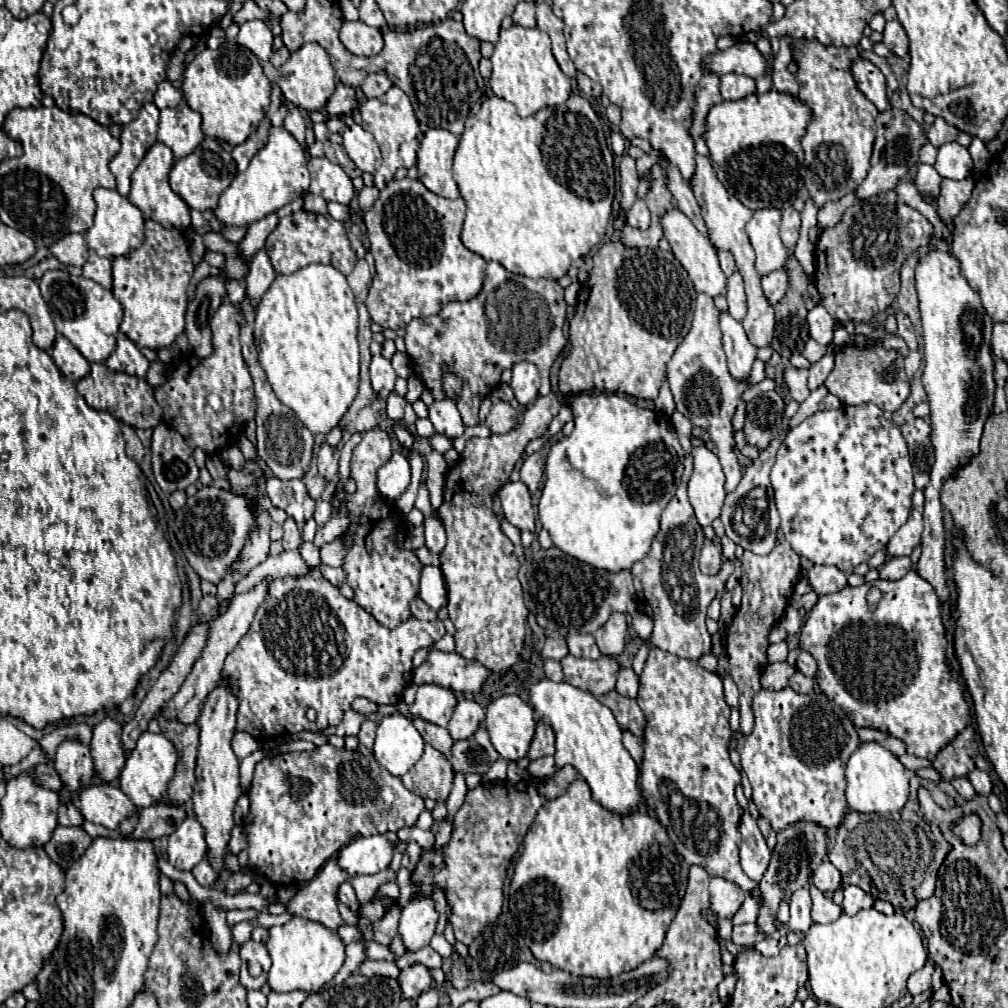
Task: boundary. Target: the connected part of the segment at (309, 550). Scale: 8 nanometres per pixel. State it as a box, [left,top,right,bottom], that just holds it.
[300,543,320,567]

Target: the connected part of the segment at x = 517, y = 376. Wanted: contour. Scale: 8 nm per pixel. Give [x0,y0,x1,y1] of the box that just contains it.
[510,361,540,405]

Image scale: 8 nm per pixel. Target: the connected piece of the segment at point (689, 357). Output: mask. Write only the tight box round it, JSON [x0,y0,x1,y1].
[668,293,752,491]

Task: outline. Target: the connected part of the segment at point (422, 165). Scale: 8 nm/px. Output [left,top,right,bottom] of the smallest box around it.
[418,129,460,199]

